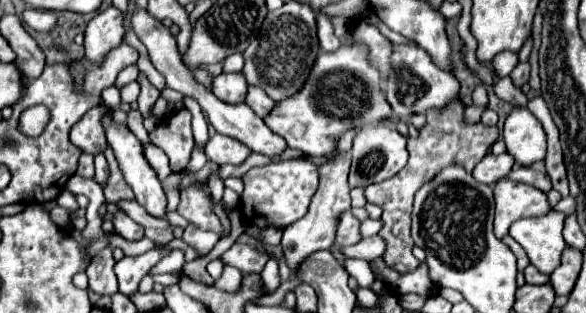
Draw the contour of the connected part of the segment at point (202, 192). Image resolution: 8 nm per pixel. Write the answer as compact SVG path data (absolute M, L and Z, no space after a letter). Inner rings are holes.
M190 184L180 192L178 214L204 230L214 230L218 234L222 232L220 220L212 210L210 190L206 188L206 184Z

